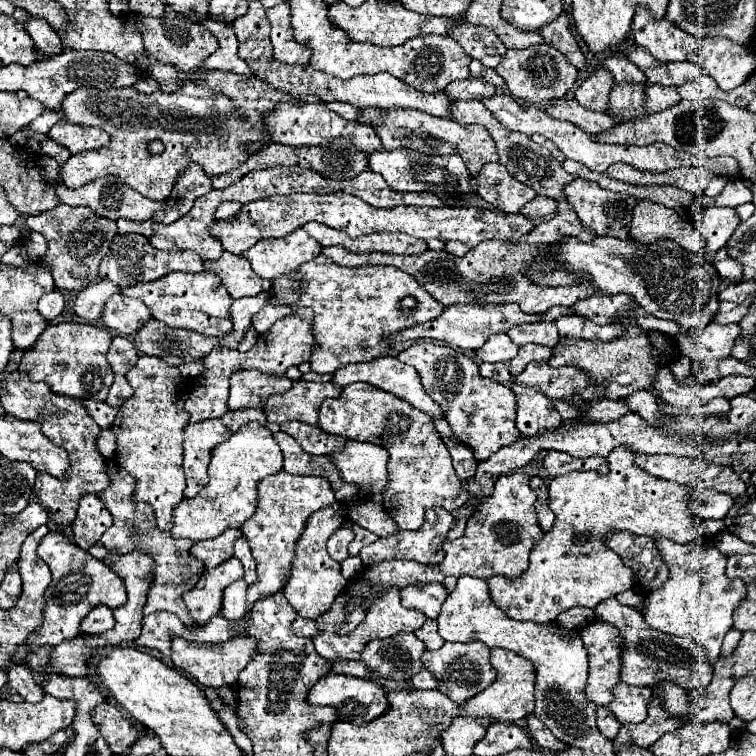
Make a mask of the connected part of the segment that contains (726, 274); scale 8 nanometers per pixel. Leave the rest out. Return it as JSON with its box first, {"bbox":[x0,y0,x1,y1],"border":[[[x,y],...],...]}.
{"bbox":[710,249,742,283],"border":[[[720,249],[716,255],[710,257],[710,261],[714,263],[714,267],[718,269],[720,277],[726,283],[740,283],[740,279],[742,279],[742,265],[736,263],[734,259],[730,259],[726,255],[726,249]]]}

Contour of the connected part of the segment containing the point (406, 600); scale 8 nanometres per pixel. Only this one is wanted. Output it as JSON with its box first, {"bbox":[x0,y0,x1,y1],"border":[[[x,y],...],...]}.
{"bbox":[400,583,448,619],"border":[[[426,583],[426,585],[408,585],[400,591],[402,605],[406,609],[418,609],[426,617],[436,619],[442,603],[446,601],[448,591],[442,583]]]}

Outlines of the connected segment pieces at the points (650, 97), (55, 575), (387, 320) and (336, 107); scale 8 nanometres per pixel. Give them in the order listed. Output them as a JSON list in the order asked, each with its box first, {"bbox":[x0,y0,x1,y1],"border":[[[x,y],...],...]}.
[{"bbox":[646,85,680,113],"border":[[[650,85],[646,89],[646,109],[648,113],[656,113],[662,109],[668,109],[680,101],[680,95],[676,93],[676,87],[660,87]]]},{"bbox":[12,531,126,665],"border":[[[50,531],[38,545],[38,557],[46,561],[46,565],[52,571],[52,581],[44,593],[44,613],[42,613],[42,625],[28,635],[28,639],[16,647],[16,653],[12,657],[14,663],[24,665],[24,659],[38,651],[44,645],[56,647],[58,643],[66,639],[74,639],[80,631],[80,623],[86,617],[86,613],[94,605],[108,605],[108,607],[120,607],[126,601],[126,589],[122,579],[102,561],[94,559],[88,551],[80,549],[78,545],[70,543],[70,539],[60,531]]]},{"bbox":[270,255,446,373],"border":[[[324,255],[304,263],[292,279],[282,277],[272,281],[270,301],[290,303],[290,299],[296,299],[298,307],[310,307],[314,311],[312,335],[316,347],[312,349],[310,365],[316,373],[334,373],[348,363],[390,355],[390,335],[432,321],[446,309],[412,275],[402,273],[396,267],[362,265],[350,269],[328,261]]]},{"bbox":[326,101,360,119],"border":[[[334,101],[334,103],[326,103],[326,105],[328,105],[328,109],[332,109],[334,113],[338,113],[338,115],[344,117],[344,119],[356,119],[356,113],[360,111],[360,109],[354,107],[354,105],[338,103],[338,101]]]}]

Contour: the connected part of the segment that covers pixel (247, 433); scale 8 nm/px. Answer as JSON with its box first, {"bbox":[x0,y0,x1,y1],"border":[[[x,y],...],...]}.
{"bbox":[174,421,282,541],"border":[[[252,421],[236,431],[228,441],[220,443],[212,451],[212,461],[208,465],[210,481],[206,489],[194,499],[182,499],[174,511],[174,539],[204,541],[214,539],[226,529],[240,529],[258,507],[258,483],[282,469],[282,451],[274,435],[260,423]]]}

